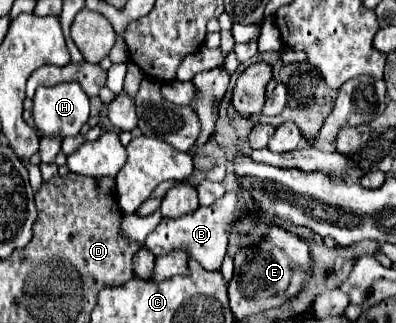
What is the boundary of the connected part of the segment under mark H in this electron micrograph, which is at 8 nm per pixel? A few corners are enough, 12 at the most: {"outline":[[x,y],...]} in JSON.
{"outline":[[77,82],[39,86],[41,134],[77,136],[89,98]]}

